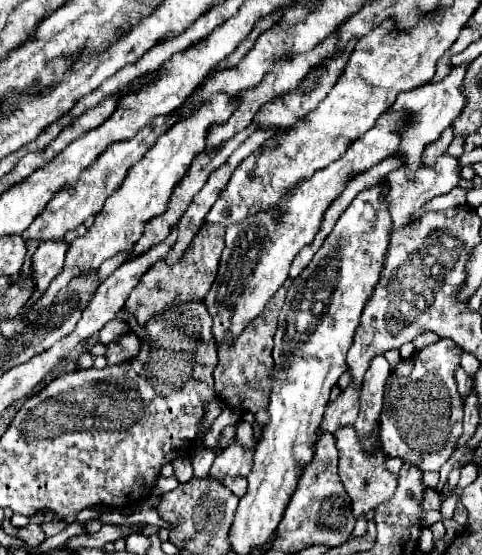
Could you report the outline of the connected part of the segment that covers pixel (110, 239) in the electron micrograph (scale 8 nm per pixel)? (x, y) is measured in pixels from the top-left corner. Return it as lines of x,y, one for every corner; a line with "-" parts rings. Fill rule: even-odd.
216,94
210,100
206,100
202,104
202,108
194,116
190,116
190,118
186,118
182,122
176,122
168,132
164,132
164,136
160,136
156,140
156,144
142,156
142,160
136,162
128,170
122,186
106,200
104,208
96,214
96,220
88,228
88,232
82,238
76,238
68,246
64,270
52,280
52,284
48,286
48,290
44,292
44,296
40,296
38,302
34,302
34,306
30,306
26,314
22,314
22,318
26,318
30,312
42,310
48,304
52,304
54,296
62,288
66,288
72,282
72,278
76,278
80,274
96,272
98,266
104,260
116,256
118,252
128,250
142,236
144,224
150,218
154,218
154,216
158,216
158,214
162,214
166,210
170,194
180,184
180,180
186,174
190,162
194,160
194,156
198,156
200,152
204,152
208,128
214,122
228,120
230,114
232,114
232,100
226,94

